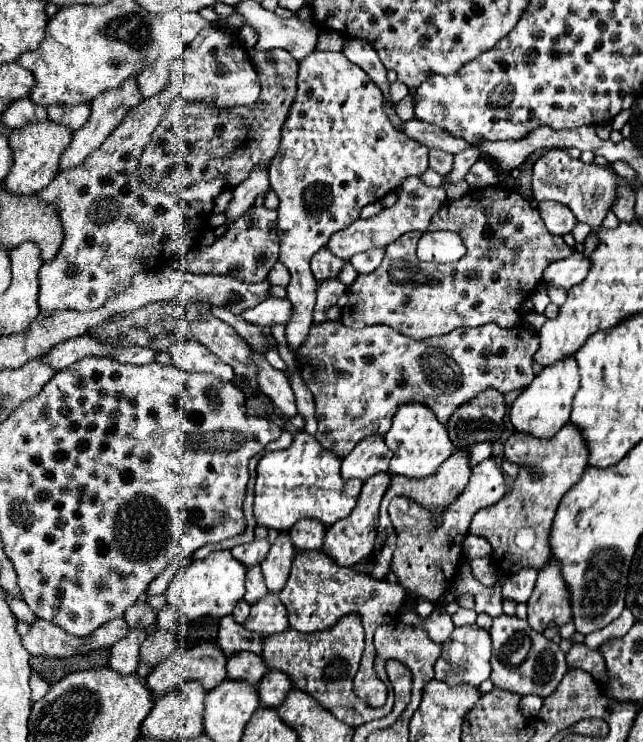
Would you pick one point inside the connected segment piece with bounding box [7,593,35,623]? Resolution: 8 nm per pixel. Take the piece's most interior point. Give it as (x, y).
(18, 606)

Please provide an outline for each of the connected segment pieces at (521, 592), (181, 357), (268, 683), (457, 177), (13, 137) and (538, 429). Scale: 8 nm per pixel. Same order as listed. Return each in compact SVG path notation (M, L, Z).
M525 567L523 571L519 571L507 579L507 583L503 585L503 597L513 599L517 603L527 601L533 591L535 579L537 579L537 571L531 567Z
M183 341L173 345L171 349L173 363L183 371L197 371L197 373L211 373L223 381L231 381L235 377L233 369L227 363L221 363L207 347L195 341Z
M267 671L267 675L259 681L257 693L263 705L279 707L291 689L291 679L283 675L283 671Z
M471 145L467 147L465 151L457 153L455 159L453 159L453 171L445 177L447 183L457 183L457 181L463 181L465 175L469 173L469 169L479 161L479 147L477 145Z
M39 121L21 129L13 129L9 135L9 145L13 149L13 167L5 177L5 187L15 193L37 193L47 187L59 173L59 163L65 147L71 145L73 131L55 121Z
M571 355L571 359L561 359L559 363L545 367L539 375L535 375L531 385L525 387L523 393L511 405L509 417L511 417L513 427L517 431L549 439L567 423L567 419L571 415L571 403L573 403L577 389L579 389L579 371L577 371L577 363L575 363L573 355Z

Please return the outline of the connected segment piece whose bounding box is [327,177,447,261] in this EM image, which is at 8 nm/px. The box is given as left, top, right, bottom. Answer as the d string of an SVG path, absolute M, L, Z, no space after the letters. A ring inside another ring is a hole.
M411 177L405 179L401 183L401 187L397 189L399 199L393 207L381 211L375 217L369 219L357 219L355 223L351 223L349 227L337 231L335 235L331 235L327 247L331 249L333 255L337 255L339 259L349 261L355 253L363 253L363 251L371 251L371 249L385 249L389 243L393 243L395 239L399 239L403 233L409 231L427 231L429 219L435 215L435 211L439 211L439 207L447 201L447 191L445 187L427 187L419 177Z

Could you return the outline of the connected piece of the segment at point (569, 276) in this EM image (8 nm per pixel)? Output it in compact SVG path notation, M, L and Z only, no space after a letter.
M573 253L567 259L555 261L543 271L543 289L547 287L559 287L559 289L571 289L573 285L581 283L589 271L589 259L581 253Z

